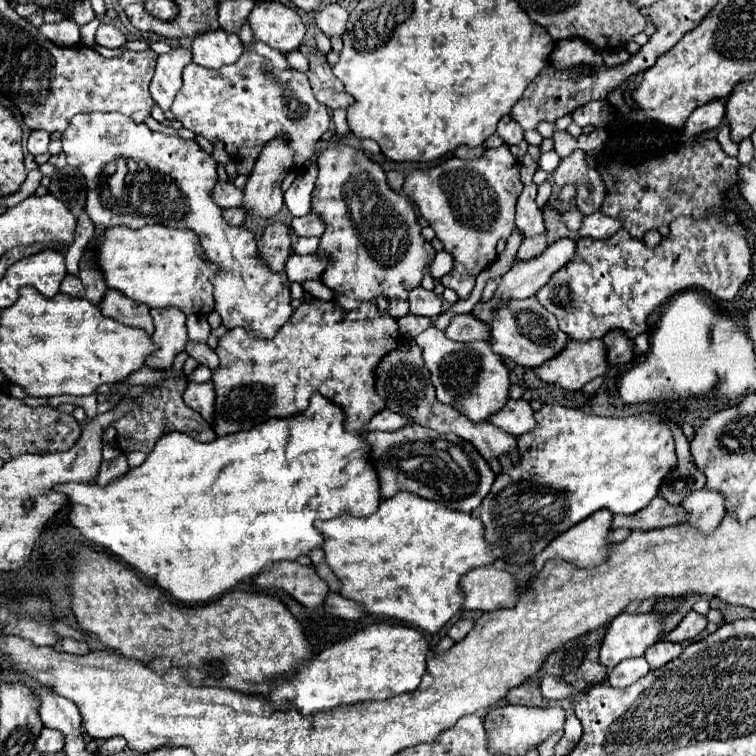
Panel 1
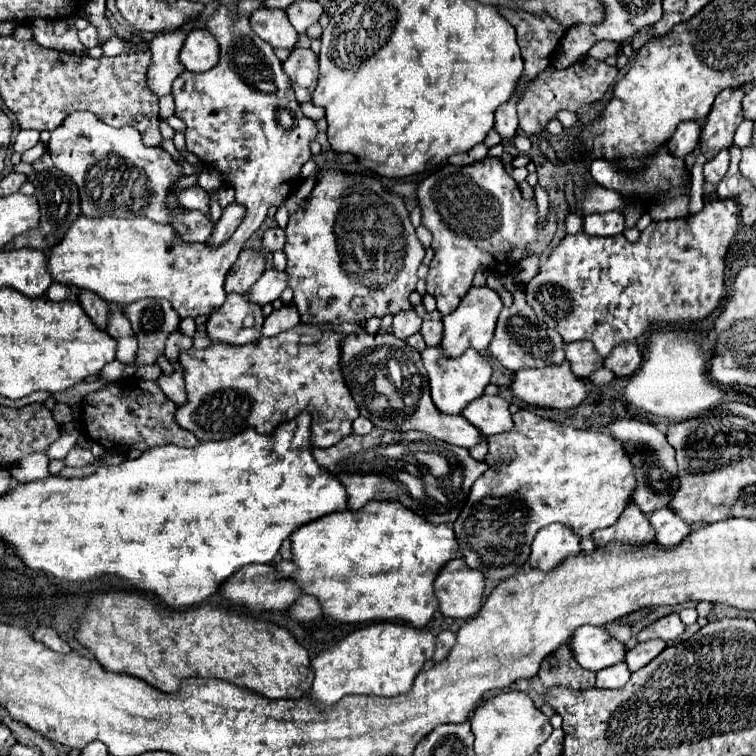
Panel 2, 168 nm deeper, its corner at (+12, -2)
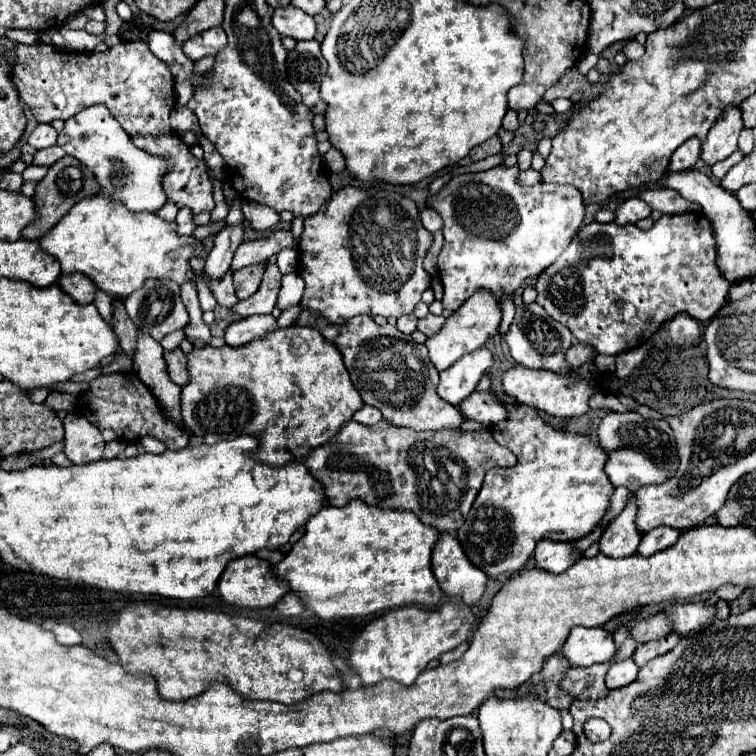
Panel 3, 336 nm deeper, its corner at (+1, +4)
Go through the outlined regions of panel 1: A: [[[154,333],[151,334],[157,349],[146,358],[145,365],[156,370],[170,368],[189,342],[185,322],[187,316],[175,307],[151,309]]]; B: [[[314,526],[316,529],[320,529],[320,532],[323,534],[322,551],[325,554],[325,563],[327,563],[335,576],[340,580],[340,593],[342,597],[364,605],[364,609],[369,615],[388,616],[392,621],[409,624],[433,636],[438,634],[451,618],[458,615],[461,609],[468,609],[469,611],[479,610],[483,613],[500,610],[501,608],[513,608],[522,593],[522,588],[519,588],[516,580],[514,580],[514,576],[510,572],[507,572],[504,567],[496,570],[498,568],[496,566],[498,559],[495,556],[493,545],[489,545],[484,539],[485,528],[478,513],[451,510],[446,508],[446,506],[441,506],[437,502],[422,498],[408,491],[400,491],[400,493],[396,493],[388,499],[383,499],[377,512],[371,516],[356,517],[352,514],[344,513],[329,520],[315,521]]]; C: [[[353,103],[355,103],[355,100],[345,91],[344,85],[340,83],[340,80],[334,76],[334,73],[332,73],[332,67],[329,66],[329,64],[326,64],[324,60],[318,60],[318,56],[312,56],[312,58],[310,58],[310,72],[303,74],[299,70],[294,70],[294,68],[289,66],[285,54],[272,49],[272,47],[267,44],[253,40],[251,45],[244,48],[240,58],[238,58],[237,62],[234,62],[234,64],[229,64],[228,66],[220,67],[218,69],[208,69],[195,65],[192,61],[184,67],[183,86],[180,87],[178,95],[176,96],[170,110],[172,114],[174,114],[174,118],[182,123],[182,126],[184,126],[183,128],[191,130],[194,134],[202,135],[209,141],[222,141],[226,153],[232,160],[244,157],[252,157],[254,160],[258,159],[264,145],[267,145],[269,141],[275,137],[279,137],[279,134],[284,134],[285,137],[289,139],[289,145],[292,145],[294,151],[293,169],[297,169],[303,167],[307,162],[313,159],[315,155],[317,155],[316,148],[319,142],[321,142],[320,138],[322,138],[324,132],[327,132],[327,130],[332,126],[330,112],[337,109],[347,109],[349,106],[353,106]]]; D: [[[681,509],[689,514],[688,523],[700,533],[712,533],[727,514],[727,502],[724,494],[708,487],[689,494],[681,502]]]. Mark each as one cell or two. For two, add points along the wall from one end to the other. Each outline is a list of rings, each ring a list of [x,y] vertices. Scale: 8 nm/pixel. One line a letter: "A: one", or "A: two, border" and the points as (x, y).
A: one
B: two, border (495, 565), (474, 567), (459, 581), (464, 594), (463, 608)
C: two, border (307, 74), (313, 95), (330, 111)
D: one

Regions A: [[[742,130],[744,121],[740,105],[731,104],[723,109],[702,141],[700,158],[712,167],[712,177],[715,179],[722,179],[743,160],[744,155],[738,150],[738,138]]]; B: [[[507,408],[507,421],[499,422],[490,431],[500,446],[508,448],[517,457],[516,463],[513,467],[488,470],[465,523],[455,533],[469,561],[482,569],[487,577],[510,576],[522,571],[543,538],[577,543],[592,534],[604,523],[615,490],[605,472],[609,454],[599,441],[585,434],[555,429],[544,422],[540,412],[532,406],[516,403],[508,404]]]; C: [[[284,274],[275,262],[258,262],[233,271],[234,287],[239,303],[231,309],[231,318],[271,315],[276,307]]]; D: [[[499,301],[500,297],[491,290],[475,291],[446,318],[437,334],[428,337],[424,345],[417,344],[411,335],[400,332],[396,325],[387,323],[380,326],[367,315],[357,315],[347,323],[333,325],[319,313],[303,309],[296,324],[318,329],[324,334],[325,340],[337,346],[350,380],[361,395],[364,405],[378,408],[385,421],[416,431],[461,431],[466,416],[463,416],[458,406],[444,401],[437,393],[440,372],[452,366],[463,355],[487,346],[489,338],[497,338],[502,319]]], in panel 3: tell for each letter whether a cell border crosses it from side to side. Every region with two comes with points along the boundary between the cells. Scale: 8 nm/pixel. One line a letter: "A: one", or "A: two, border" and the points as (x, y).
A: two, border (737, 149), (717, 161), (712, 167)
B: one
C: two, border (268, 263), (264, 267), (263, 277), (256, 290), (245, 299), (239, 300)
D: two, border (424, 344), (427, 348), (428, 358), (439, 373)

